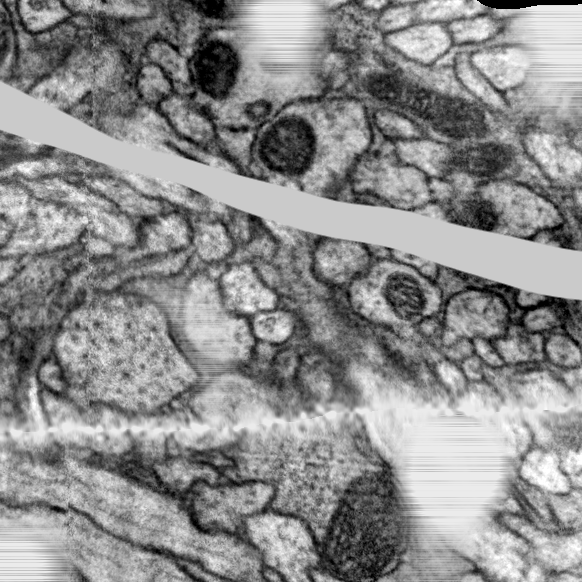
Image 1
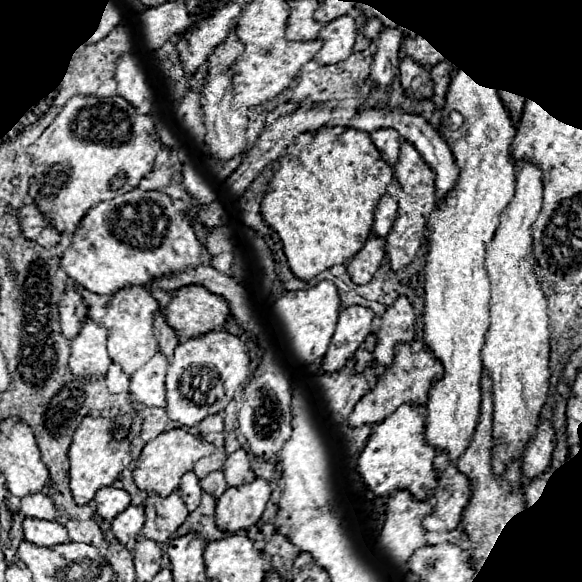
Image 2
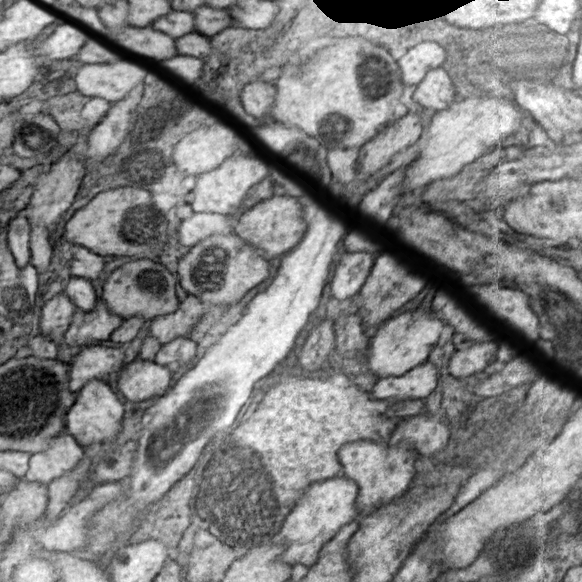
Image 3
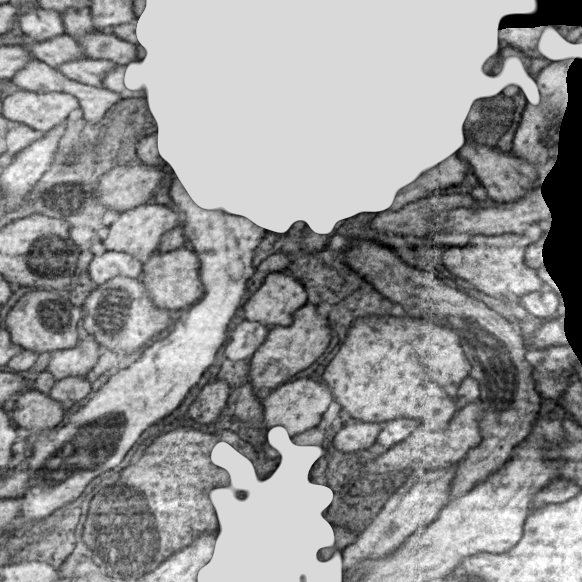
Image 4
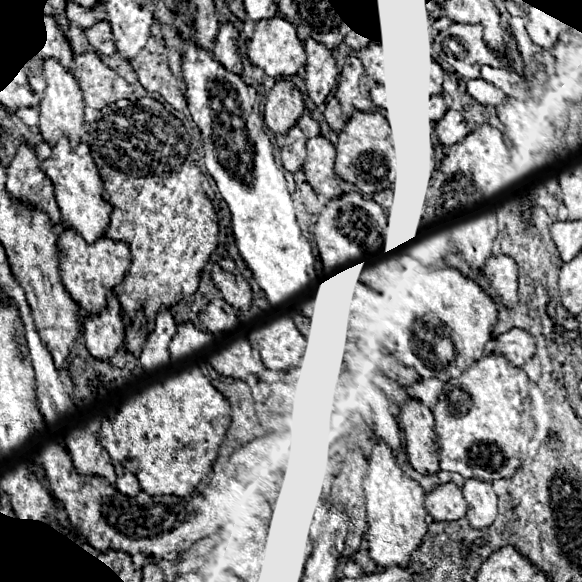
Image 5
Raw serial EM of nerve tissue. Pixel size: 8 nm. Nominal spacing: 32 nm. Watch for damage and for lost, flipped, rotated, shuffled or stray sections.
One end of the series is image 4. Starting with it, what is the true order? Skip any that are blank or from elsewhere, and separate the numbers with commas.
4, 5, 3, 1, 2

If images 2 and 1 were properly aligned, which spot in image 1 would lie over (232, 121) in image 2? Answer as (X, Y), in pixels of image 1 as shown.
(102, 225)

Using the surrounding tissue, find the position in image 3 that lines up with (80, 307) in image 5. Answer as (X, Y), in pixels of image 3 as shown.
(415, 469)

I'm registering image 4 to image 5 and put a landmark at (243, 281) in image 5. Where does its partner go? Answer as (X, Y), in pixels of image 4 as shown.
(202, 392)

